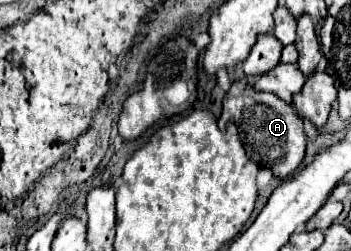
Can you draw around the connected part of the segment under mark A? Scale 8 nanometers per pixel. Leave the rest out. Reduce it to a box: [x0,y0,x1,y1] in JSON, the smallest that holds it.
[218,79,306,179]

